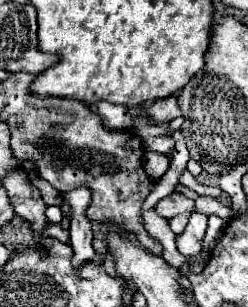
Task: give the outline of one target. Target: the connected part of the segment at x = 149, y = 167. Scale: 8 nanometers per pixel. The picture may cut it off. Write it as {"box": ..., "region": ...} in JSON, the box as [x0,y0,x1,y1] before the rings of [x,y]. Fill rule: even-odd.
{"box":[145,152,169,178],"region":[[[145,152],[145,170],[151,178],[161,178],[169,168],[169,156],[159,152]]]}

